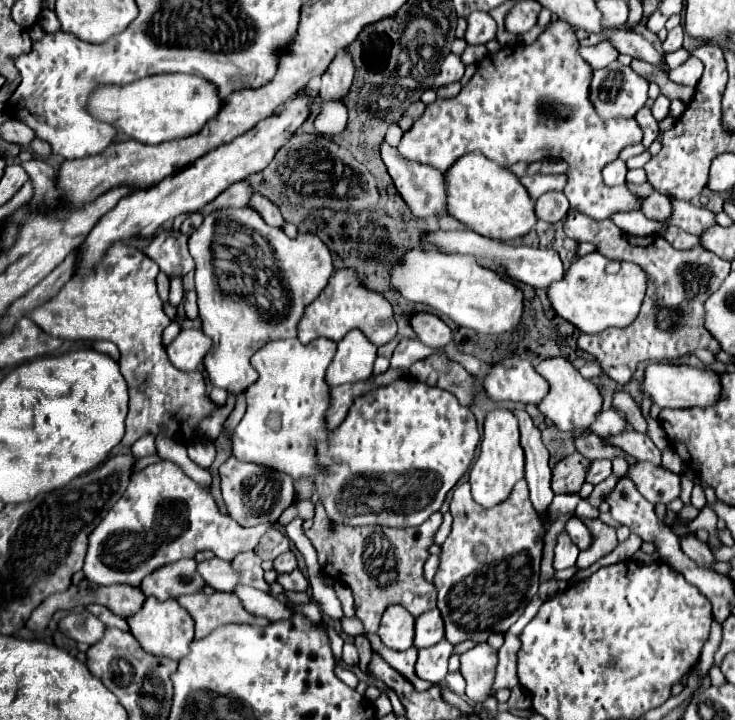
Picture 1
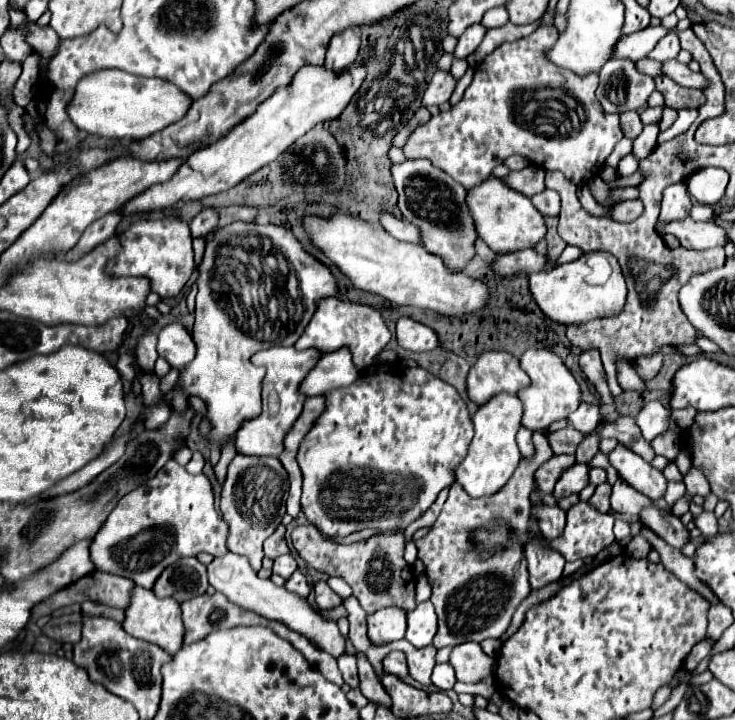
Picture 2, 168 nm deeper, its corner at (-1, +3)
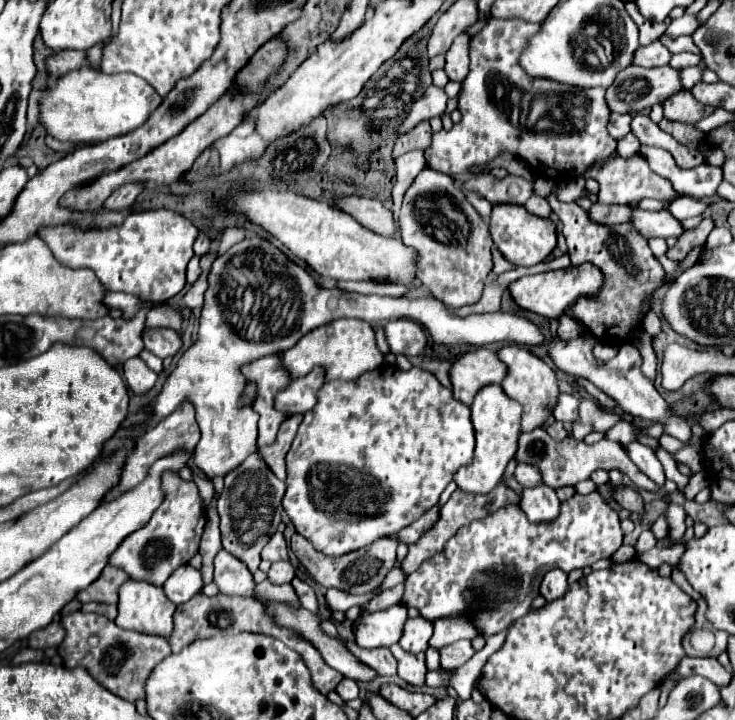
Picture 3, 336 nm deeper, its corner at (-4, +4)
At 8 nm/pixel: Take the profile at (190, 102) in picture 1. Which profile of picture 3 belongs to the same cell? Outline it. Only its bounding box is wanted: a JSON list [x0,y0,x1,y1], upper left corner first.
[38,67,162,143]

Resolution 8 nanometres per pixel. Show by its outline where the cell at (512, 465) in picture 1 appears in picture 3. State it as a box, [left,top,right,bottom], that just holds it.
[454,385,522,493]

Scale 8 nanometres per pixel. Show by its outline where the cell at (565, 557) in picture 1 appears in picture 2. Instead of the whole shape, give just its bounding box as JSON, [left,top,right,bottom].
[533,506,565,540]

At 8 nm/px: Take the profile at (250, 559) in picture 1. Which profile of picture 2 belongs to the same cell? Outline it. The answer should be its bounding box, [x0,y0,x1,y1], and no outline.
[221,454,289,570]

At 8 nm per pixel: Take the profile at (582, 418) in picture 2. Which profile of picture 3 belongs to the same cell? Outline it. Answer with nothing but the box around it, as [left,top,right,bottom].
[552,395,578,421]

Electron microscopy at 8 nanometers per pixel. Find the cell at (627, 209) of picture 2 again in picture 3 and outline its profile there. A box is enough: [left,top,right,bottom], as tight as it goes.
[588,203,632,225]

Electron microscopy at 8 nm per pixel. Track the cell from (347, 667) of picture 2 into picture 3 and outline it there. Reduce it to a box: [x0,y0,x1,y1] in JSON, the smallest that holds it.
[336,679,358,701]

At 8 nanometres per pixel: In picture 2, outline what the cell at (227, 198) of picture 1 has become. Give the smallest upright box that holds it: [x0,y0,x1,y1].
[191,208,219,236]

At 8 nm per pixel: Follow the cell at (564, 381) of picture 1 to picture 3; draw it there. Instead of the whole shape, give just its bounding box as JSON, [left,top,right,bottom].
[498,345,560,431]

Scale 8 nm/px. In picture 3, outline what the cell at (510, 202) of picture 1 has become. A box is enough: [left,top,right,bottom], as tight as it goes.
[490,205,556,267]

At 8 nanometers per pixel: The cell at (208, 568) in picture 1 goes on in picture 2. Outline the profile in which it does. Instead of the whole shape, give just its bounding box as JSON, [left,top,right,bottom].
[207,552,345,658]

